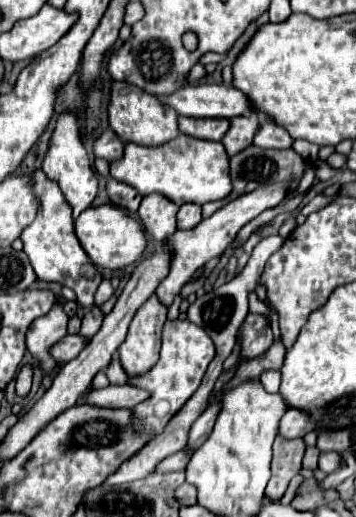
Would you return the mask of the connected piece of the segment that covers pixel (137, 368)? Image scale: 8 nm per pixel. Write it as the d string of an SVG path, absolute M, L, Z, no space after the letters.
M151 295L135 313L125 343L119 345L119 361L129 377L143 375L157 363L161 347L161 329L167 319L167 307Z

